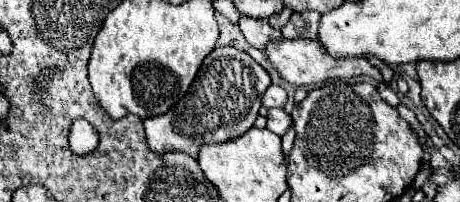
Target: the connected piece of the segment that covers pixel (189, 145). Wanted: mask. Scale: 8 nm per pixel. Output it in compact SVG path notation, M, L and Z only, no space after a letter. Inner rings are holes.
M232 46L214 48L198 70L198 76L186 94L186 102L178 102L170 112L162 116L144 120L148 148L152 148L156 154L176 150L196 158L204 144L226 142L244 134L254 126L258 108L262 106L262 94L268 86L268 72L246 52Z

